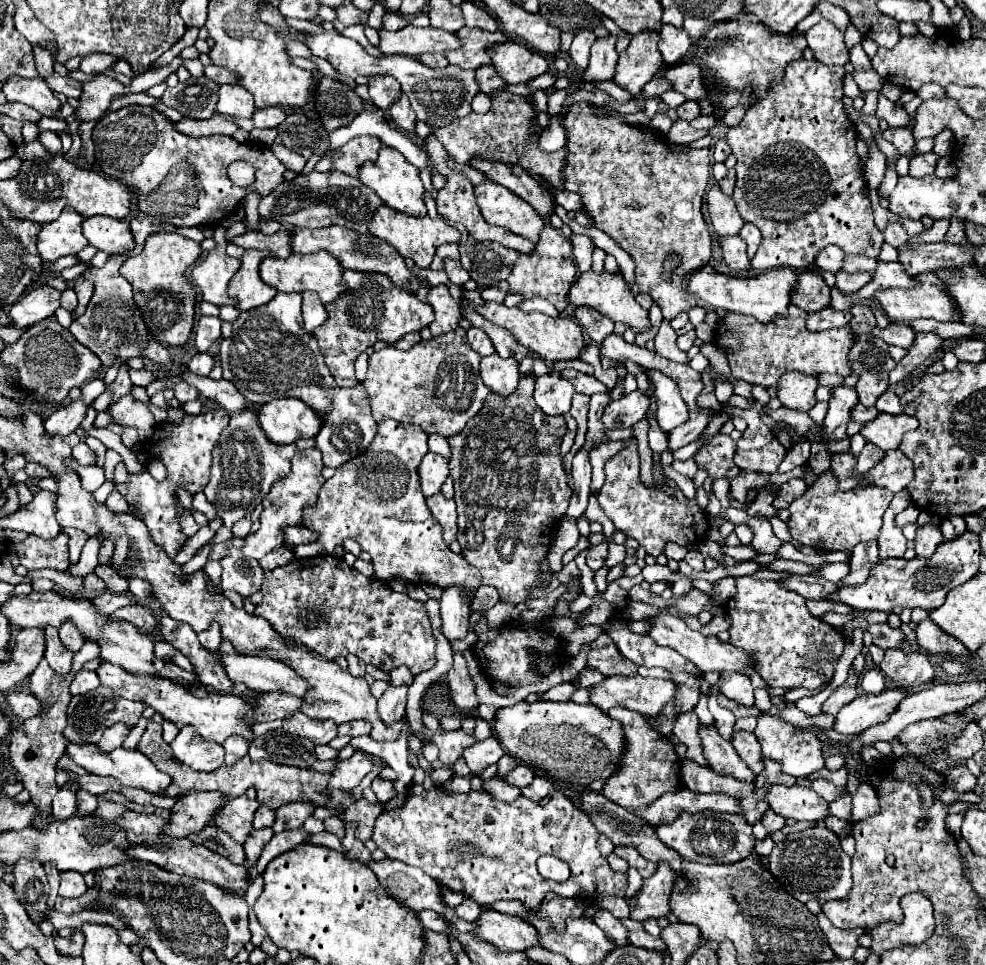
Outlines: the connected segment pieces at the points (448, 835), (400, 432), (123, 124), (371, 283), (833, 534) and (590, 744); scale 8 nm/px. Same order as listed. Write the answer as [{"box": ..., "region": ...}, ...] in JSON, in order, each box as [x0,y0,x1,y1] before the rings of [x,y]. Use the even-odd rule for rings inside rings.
[{"box":[374,787,628,909],"region":[[[432,787],[424,791],[420,797],[410,795],[406,805],[394,811],[386,811],[376,819],[374,825],[374,843],[378,849],[386,851],[390,859],[404,861],[408,865],[420,867],[426,875],[434,881],[444,885],[450,891],[462,891],[472,895],[476,903],[494,903],[502,899],[518,899],[526,903],[530,909],[536,909],[538,903],[546,897],[546,893],[556,893],[560,897],[582,897],[588,901],[596,901],[604,895],[624,895],[628,883],[626,875],[614,873],[608,861],[598,851],[598,831],[588,819],[586,813],[576,809],[570,799],[562,793],[554,793],[554,797],[546,803],[534,803],[526,797],[520,797],[514,803],[504,803],[488,795],[486,791],[470,791],[470,793],[456,793],[448,795],[442,793],[440,787]],[[540,855],[554,855],[570,865],[570,879],[566,883],[546,881],[538,873],[536,861]]]},{"box":[296,421,482,601],"region":[[[384,421],[378,425],[374,443],[356,459],[336,469],[334,477],[326,479],[316,503],[304,507],[302,525],[318,535],[314,543],[298,545],[296,557],[312,557],[332,553],[336,545],[354,539],[372,555],[376,577],[392,581],[394,577],[410,583],[430,583],[440,589],[464,587],[466,597],[472,601],[482,577],[476,567],[470,567],[462,555],[450,551],[442,539],[438,521],[432,519],[426,499],[420,491],[418,465],[428,453],[428,435],[418,425]]]},{"box":[92,105,286,227],"region":[[[128,105],[118,111],[106,113],[92,129],[92,139],[94,139],[94,157],[100,165],[100,169],[126,183],[136,195],[138,209],[144,215],[154,217],[160,223],[174,223],[176,227],[200,227],[200,225],[220,225],[236,207],[238,203],[246,197],[250,191],[258,191],[262,195],[268,195],[270,191],[276,189],[276,185],[282,181],[282,173],[286,167],[276,159],[276,155],[266,149],[266,147],[254,147],[250,143],[238,143],[232,137],[226,135],[210,135],[210,137],[186,137],[184,133],[176,131],[174,123],[158,113],[150,105]],[[234,161],[248,161],[256,169],[256,181],[252,187],[238,187],[230,181],[226,175],[226,169]]]},{"box":[314,269,434,387],"region":[[[344,269],[342,277],[346,283],[346,295],[340,295],[334,303],[324,305],[328,311],[328,321],[314,331],[314,337],[318,339],[326,365],[336,377],[336,383],[340,387],[354,387],[358,385],[354,377],[354,361],[360,353],[364,353],[376,341],[392,345],[402,335],[420,331],[434,321],[434,309],[430,303],[420,301],[416,293],[394,287],[386,275],[366,275],[364,271]]]},{"box":[788,469,894,551],"region":[[[828,469],[826,473],[818,475],[806,493],[794,499],[794,503],[788,507],[790,535],[800,545],[822,545],[830,551],[852,551],[860,541],[878,539],[882,515],[888,509],[892,497],[894,495],[882,487],[854,487],[850,491],[840,491],[838,479]]]},{"box":[494,701,624,789],"region":[[[520,701],[514,707],[500,707],[494,717],[494,733],[498,733],[498,741],[504,751],[524,761],[528,767],[534,767],[534,771],[544,771],[546,779],[574,789],[588,787],[594,779],[606,781],[618,769],[618,761],[624,749],[624,733],[618,721],[610,719],[594,705],[578,705],[574,701]]]}]

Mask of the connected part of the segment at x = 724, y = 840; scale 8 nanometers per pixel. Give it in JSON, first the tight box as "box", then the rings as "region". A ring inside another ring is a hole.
{"box":[656,811,756,863],"region":[[[706,811],[702,815],[678,815],[674,823],[656,827],[656,835],[662,839],[662,843],[682,855],[682,859],[696,863],[736,863],[740,859],[746,859],[756,845],[752,827],[742,815],[718,815],[714,811]]]}

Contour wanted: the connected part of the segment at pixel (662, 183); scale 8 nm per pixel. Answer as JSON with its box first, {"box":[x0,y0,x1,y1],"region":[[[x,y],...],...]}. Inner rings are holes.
{"box":[564,103,712,319],"region":[[[574,103],[564,113],[564,127],[568,135],[568,159],[564,167],[564,187],[576,191],[582,197],[584,211],[592,215],[594,227],[610,235],[626,253],[632,255],[636,263],[636,285],[632,293],[648,293],[664,313],[664,319],[674,319],[682,311],[696,307],[696,299],[686,293],[686,277],[704,267],[710,261],[712,239],[708,223],[702,215],[702,195],[710,181],[712,149],[704,147],[698,151],[678,153],[670,151],[656,131],[648,127],[632,127],[618,117],[598,117],[592,113],[588,103]],[[670,255],[680,257],[680,265],[672,273],[670,281],[664,279],[664,261]]]}

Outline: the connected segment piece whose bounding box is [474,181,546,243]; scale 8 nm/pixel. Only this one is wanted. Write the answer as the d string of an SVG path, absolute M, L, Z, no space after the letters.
M490 181L476 185L474 193L486 223L504 227L532 243L540 241L540 231L546 223L524 199L518 199L518 195L506 191L506 187L498 187L498 183Z

